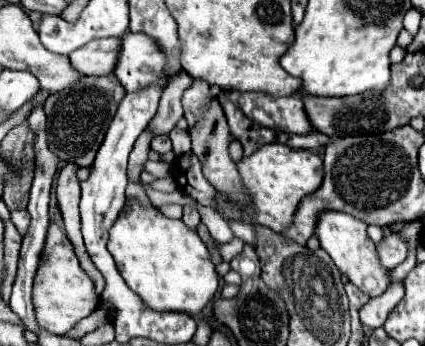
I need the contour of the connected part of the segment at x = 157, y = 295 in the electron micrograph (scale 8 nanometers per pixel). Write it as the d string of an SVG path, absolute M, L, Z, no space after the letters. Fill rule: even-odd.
M128 200L122 214L116 218L108 232L110 232L108 250L116 260L120 276L124 278L128 288L134 290L150 308L198 314L218 290L218 274L210 260L208 248L204 246L200 236L194 230L190 230L182 220L166 218L156 206L136 204L136 200Z

